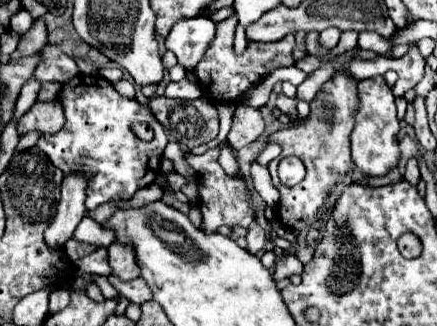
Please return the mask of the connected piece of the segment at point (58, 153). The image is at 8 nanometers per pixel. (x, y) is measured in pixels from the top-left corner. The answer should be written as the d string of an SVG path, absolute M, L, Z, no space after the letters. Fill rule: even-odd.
M79 75L67 81L59 93L59 101L65 109L65 127L55 135L43 135L37 141L37 147L47 153L51 163L63 173L81 171L87 175L85 205L89 209L95 209L109 199L131 199L137 189L149 187L157 179L167 135L145 105L123 97L99 75ZM139 121L153 123L155 137L151 141L141 141L133 133L131 125Z

